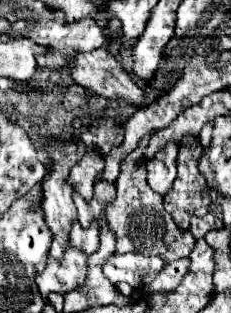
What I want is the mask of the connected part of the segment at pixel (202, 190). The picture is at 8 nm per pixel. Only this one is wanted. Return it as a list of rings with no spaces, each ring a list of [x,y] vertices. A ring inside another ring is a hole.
[[[198,137],[184,139],[178,149],[178,177],[164,197],[164,207],[176,221],[176,225],[186,231],[190,227],[190,217],[198,207],[210,207],[210,195],[204,175],[198,169],[198,159],[202,155],[202,147]]]

